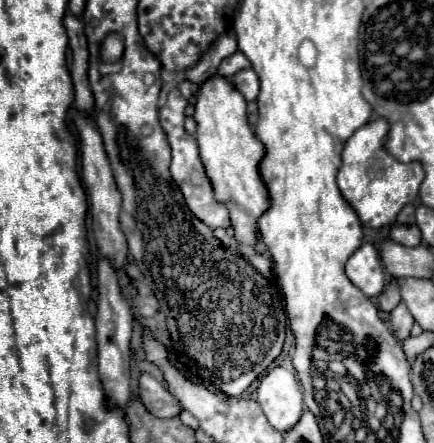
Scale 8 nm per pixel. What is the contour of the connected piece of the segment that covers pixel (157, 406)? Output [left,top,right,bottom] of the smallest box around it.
[138,375,182,417]

